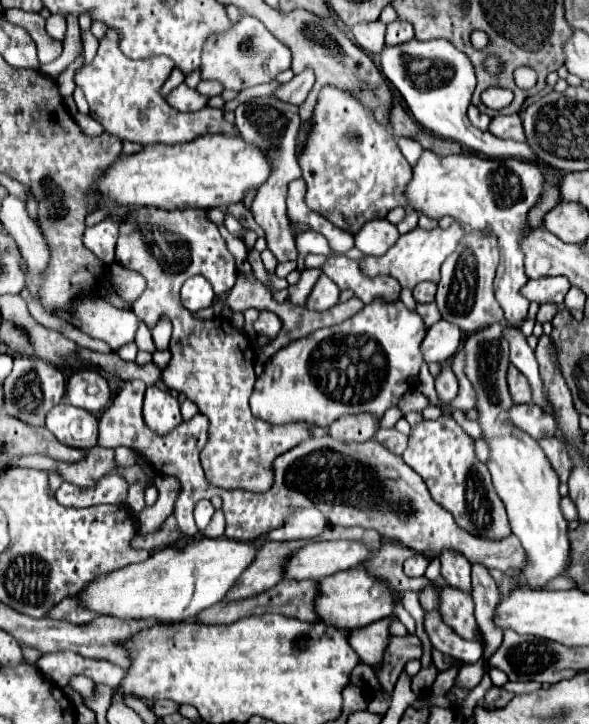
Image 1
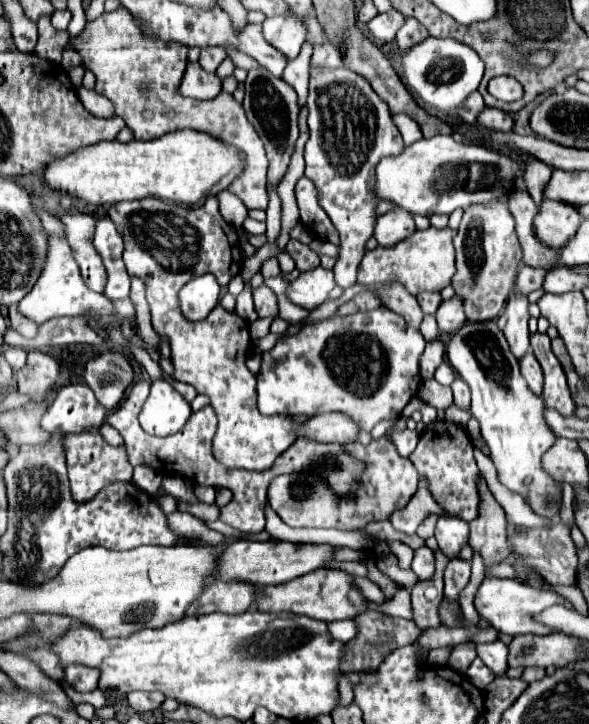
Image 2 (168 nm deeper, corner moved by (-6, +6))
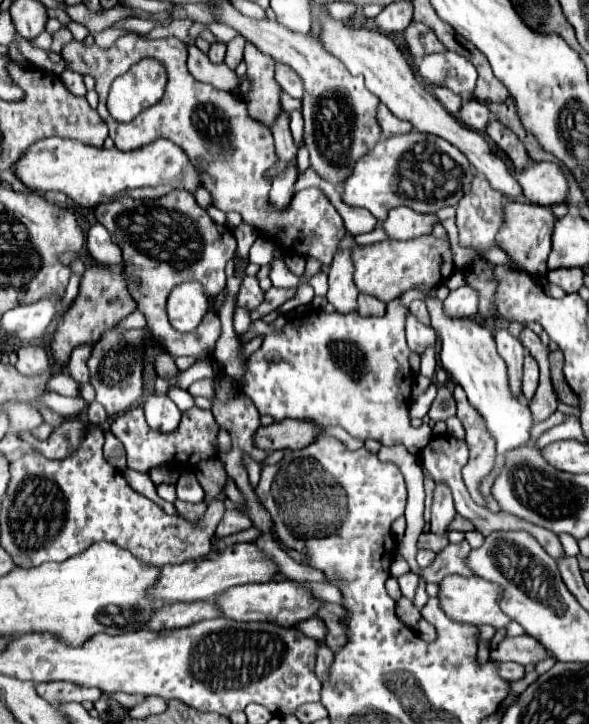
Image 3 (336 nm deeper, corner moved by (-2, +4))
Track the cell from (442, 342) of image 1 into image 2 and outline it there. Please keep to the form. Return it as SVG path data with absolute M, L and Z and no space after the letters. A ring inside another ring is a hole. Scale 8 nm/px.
M452 296L450 300L442 300L438 312L436 312L438 328L442 334L452 334L466 322L464 314L464 302L460 296Z

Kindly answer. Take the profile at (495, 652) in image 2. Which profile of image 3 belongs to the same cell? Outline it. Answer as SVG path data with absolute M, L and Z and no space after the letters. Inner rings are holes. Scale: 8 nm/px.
M494 662L496 668L498 668L498 674L500 678L512 682L512 680L520 680L524 676L524 668L516 662Z

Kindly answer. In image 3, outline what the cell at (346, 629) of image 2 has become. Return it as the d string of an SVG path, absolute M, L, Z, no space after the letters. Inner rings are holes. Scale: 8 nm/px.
M314 616L314 618L308 618L308 622L300 622L300 624L296 624L296 628L298 630L302 630L306 636L310 636L310 638L316 638L318 642L324 642L326 640L326 624L318 618L318 616Z

